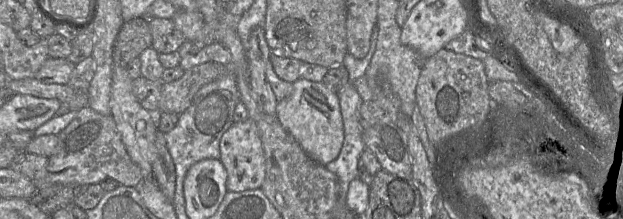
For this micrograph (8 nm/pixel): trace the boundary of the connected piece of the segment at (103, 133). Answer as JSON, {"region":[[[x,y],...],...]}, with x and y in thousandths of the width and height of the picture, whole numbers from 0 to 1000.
{"region":[[[143,484],[124,507],[120,539],[93,612],[93,658],[87,699],[77,721],[71,804],[51,822],[59,868],[87,840],[109,849],[143,849],[161,840],[170,817],[186,822],[193,845],[220,854],[230,826],[230,795],[222,753],[209,721],[196,648],[180,525],[164,525]]]}

